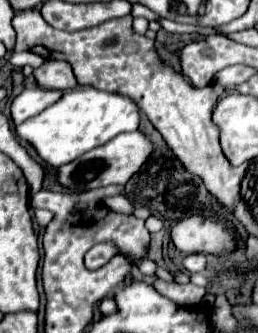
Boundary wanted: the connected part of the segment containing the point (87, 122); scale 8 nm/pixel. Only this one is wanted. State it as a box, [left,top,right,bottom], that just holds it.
[16,87,140,167]

